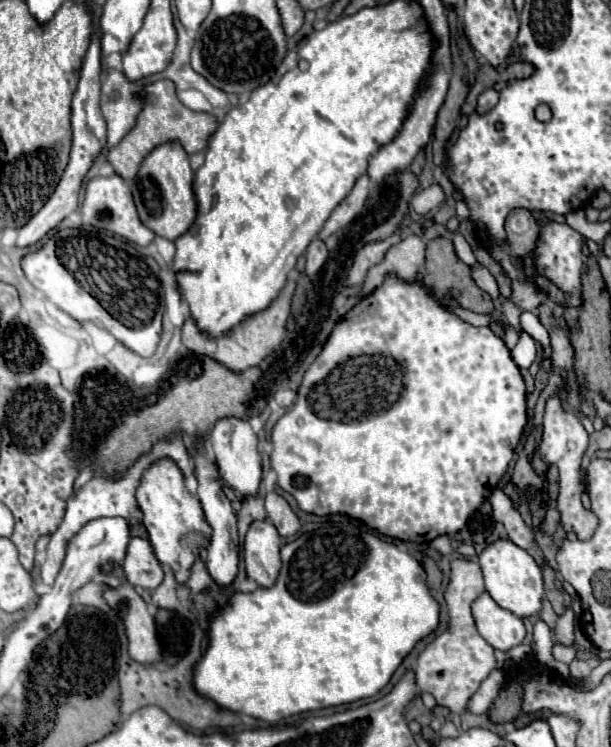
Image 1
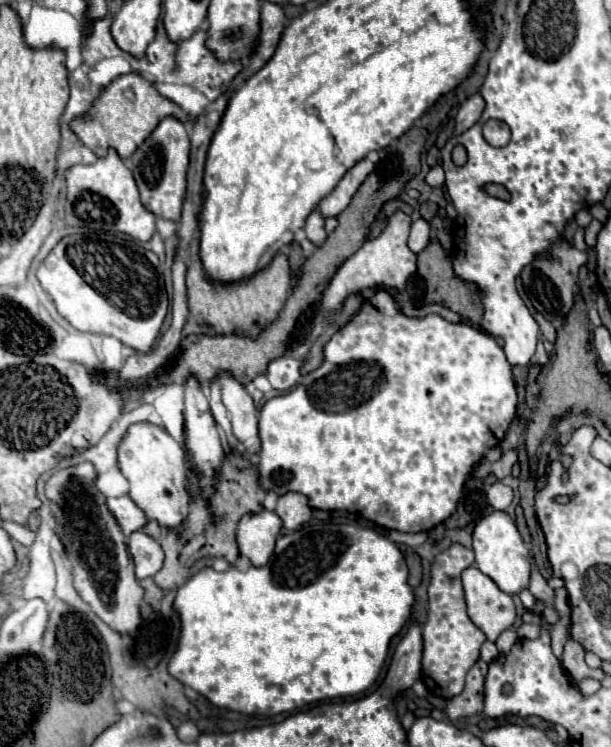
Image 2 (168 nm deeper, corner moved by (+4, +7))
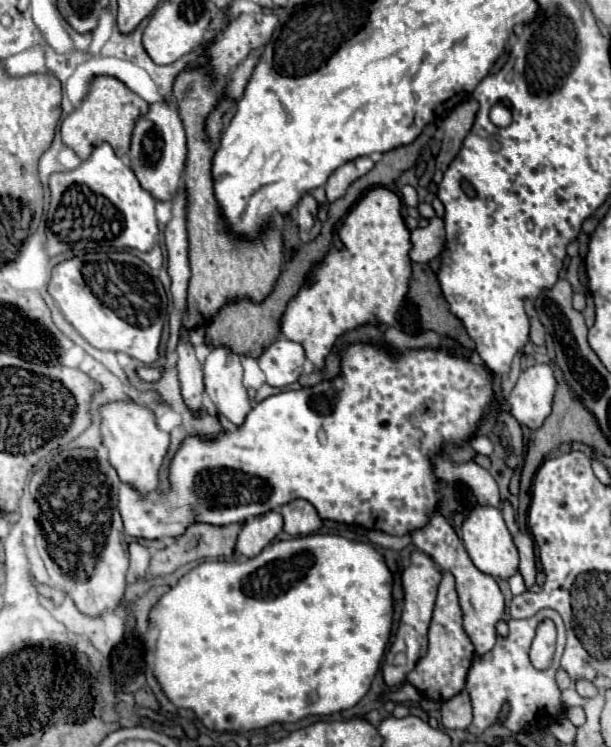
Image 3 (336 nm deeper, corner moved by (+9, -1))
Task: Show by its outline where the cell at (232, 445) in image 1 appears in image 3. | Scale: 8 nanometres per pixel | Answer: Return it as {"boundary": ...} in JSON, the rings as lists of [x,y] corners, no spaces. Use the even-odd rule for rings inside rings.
{"boundary":[[[226,347],[212,349],[204,361],[204,385],[218,415],[240,427],[252,409],[242,385],[240,357]]]}

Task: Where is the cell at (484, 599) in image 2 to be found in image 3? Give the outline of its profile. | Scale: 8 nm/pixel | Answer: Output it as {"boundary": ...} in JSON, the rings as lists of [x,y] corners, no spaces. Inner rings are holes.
{"boundary":[[[434,513],[430,517],[430,523],[422,529],[416,529],[412,533],[412,543],[416,545],[416,549],[420,549],[422,553],[426,553],[428,557],[432,557],[432,561],[442,569],[442,571],[450,571],[456,579],[456,591],[460,597],[460,605],[464,611],[464,629],[468,633],[468,637],[474,643],[474,649],[478,655],[488,653],[494,643],[496,643],[496,623],[502,619],[504,615],[504,597],[498,589],[498,583],[494,577],[480,573],[474,563],[470,561],[462,541],[458,539],[458,535],[454,533],[454,529],[450,527],[450,523],[440,515]]]}

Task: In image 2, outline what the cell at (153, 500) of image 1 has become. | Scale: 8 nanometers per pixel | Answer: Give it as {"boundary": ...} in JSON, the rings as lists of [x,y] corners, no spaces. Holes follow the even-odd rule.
{"boundary":[[[141,421],[127,427],[119,447],[119,469],[129,481],[129,497],[145,511],[149,519],[159,521],[159,525],[171,527],[179,525],[189,513],[189,493],[187,493],[187,467],[181,445],[159,425]]]}

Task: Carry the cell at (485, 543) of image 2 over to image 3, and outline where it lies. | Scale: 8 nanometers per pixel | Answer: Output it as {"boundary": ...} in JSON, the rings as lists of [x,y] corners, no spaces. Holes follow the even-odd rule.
{"boundary":[[[476,507],[470,511],[462,525],[462,543],[472,559],[472,563],[486,575],[492,575],[494,579],[510,579],[518,573],[518,549],[514,545],[514,539],[504,523],[504,517],[500,509],[496,507]]]}

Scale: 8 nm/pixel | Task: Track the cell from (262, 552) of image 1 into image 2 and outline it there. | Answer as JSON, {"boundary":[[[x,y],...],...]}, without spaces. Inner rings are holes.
{"boundary":[[[275,511],[245,515],[237,527],[237,545],[251,565],[265,565],[275,549],[275,539],[281,531],[281,519]]]}

